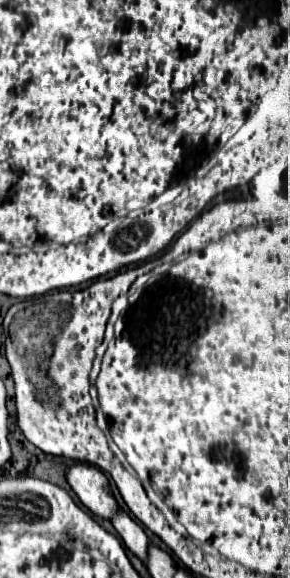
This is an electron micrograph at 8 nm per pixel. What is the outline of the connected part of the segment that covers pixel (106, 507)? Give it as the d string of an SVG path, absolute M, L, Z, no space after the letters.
M77 463L67 471L67 481L77 493L81 503L97 517L111 521L119 513L119 505L113 497L109 479L87 463Z

